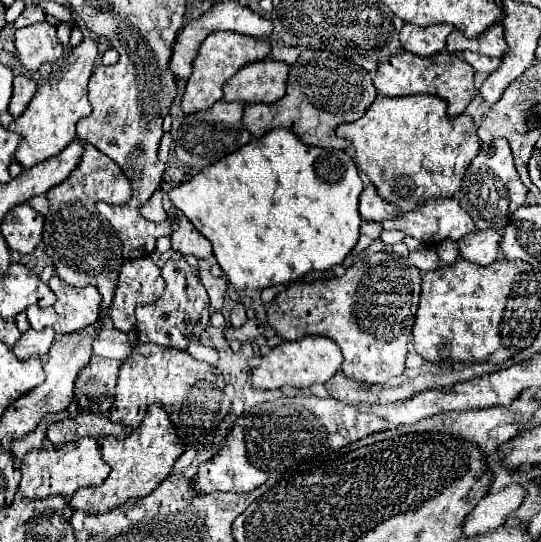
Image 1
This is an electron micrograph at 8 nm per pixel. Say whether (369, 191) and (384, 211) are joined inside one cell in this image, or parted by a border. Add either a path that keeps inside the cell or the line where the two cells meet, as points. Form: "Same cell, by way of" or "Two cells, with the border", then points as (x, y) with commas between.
Same cell, by way of (377, 202)

